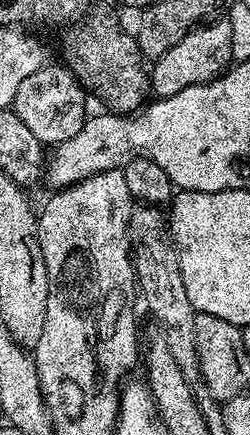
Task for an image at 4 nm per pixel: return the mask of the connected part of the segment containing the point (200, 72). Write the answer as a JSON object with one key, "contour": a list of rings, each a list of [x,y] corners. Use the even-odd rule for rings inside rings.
{"contour":[[[215,17],[180,37],[168,53],[153,60],[149,68],[150,89],[157,98],[167,99],[192,85],[210,83],[232,63],[232,25],[229,18]],[[154,67],[154,68],[153,68]]]}

